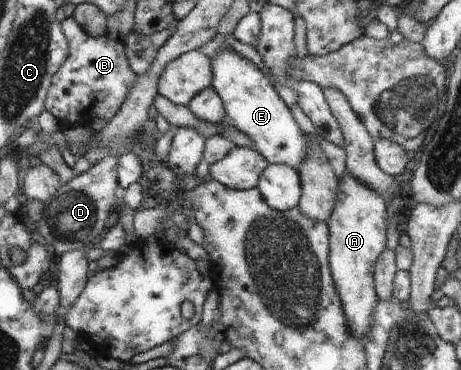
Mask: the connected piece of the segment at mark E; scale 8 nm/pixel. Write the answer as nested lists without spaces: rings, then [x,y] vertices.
[[[231,48],[219,51],[211,64],[211,85],[224,104],[224,112],[230,123],[249,137],[253,149],[267,161],[267,164],[289,165],[297,172],[303,163],[309,143],[305,134],[291,117],[289,108],[277,96],[273,86],[251,61]]]

